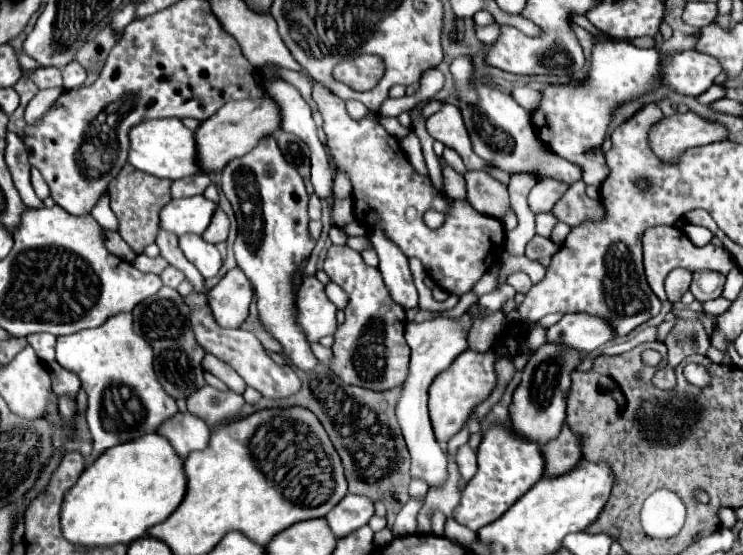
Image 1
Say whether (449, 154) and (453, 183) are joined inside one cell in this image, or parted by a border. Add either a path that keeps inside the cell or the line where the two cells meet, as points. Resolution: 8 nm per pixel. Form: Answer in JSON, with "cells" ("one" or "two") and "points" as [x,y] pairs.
{"cells":"two","points":[[447,164],[450,167],[452,167],[452,169],[455,169],[460,175],[463,175]]}

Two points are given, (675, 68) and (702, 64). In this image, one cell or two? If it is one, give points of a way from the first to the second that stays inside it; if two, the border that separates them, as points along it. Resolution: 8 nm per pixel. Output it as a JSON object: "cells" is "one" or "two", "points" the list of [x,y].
{"cells":"one","points":[[688,64]]}

